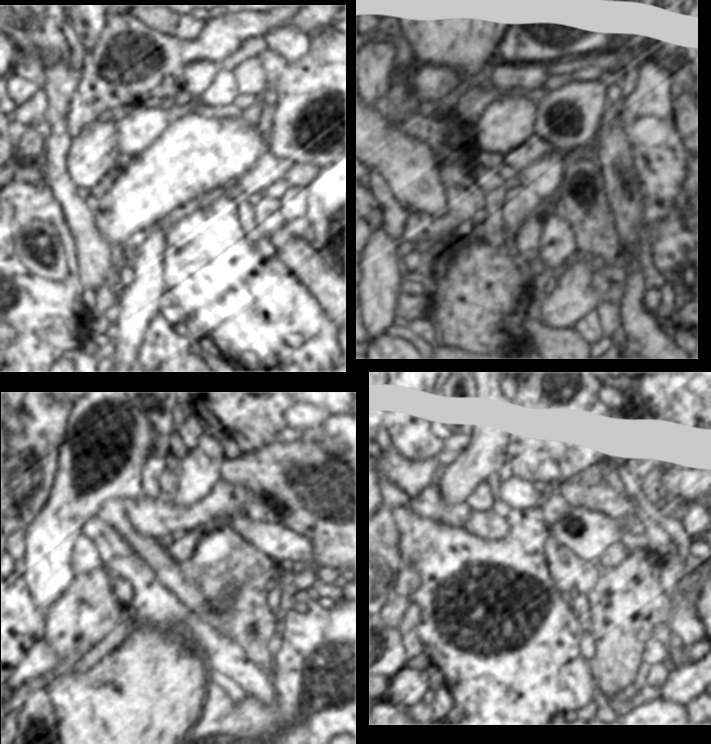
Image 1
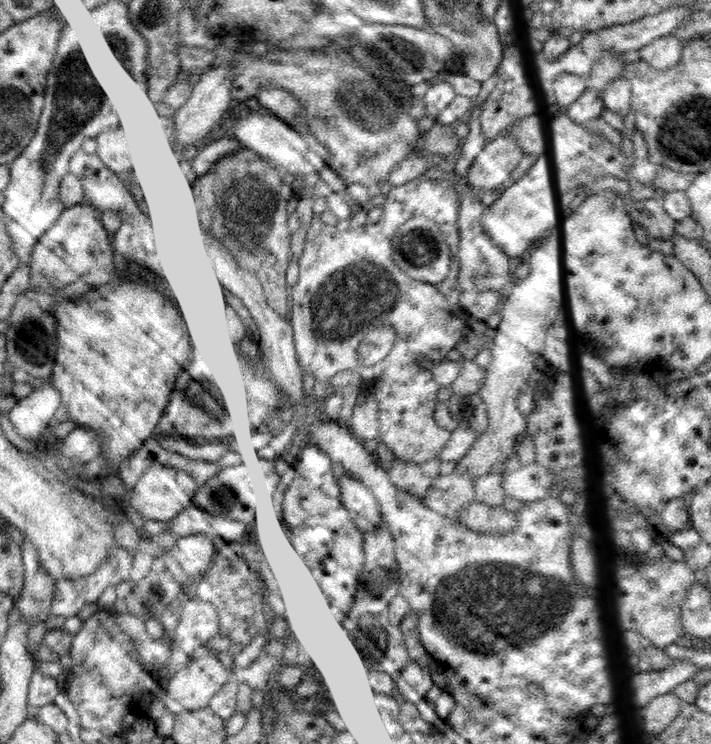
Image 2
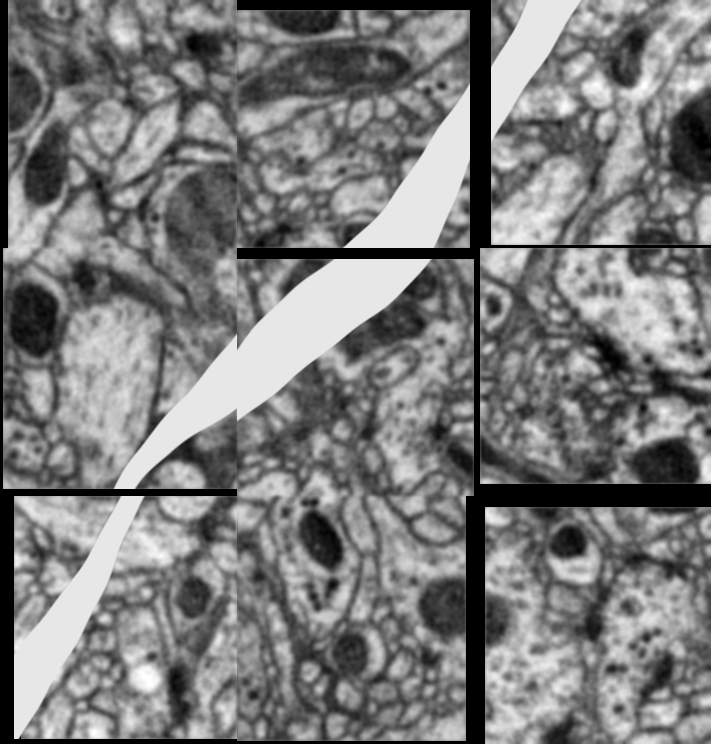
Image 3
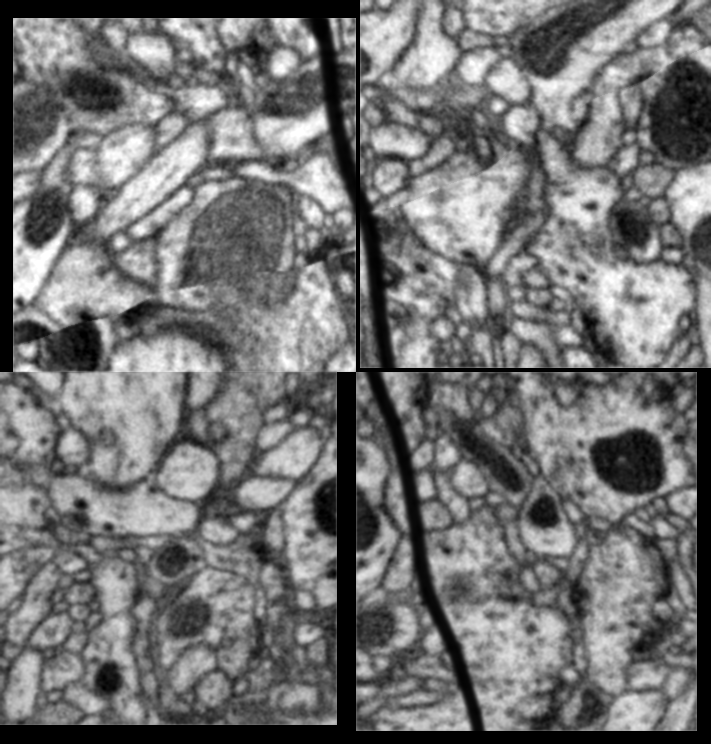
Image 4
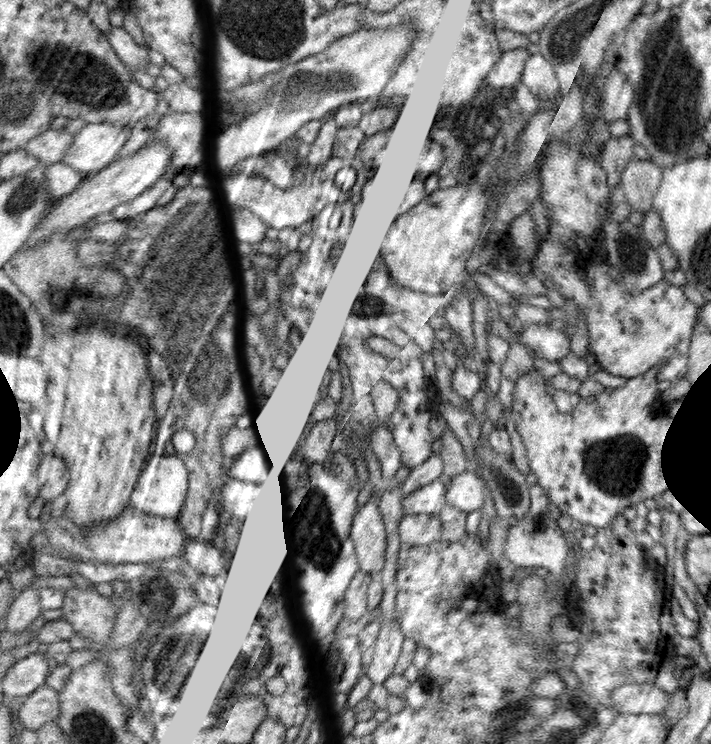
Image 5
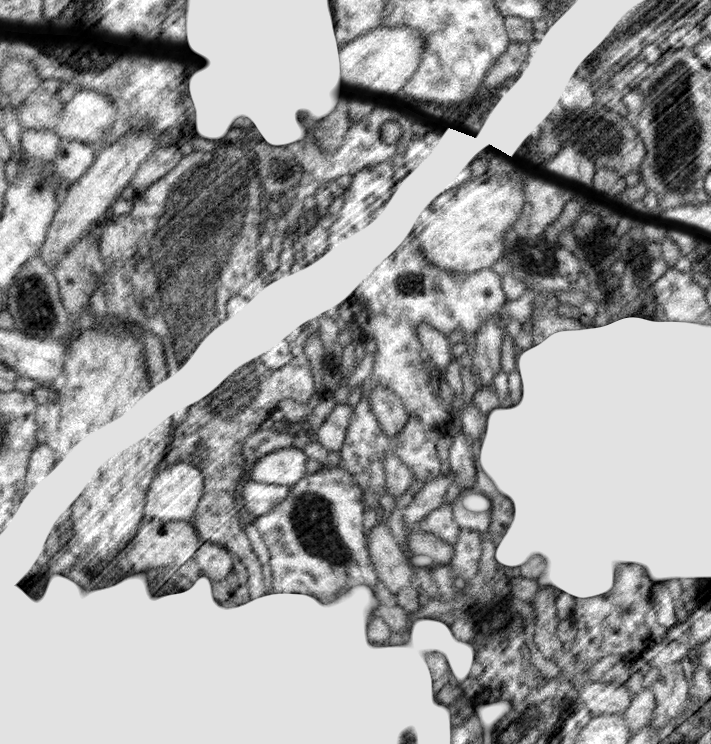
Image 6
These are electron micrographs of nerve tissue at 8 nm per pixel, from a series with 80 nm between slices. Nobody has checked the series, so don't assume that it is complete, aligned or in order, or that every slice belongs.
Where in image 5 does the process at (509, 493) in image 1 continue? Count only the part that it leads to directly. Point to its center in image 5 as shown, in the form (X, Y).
(466, 493)

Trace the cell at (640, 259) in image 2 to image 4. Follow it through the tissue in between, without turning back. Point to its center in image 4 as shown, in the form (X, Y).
(636, 312)

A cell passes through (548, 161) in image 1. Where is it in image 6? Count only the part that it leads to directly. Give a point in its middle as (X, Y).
(217, 561)

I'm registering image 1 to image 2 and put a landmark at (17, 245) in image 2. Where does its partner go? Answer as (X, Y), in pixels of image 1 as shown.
(31, 622)

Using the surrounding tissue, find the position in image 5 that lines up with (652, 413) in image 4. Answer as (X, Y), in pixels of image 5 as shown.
(645, 422)

